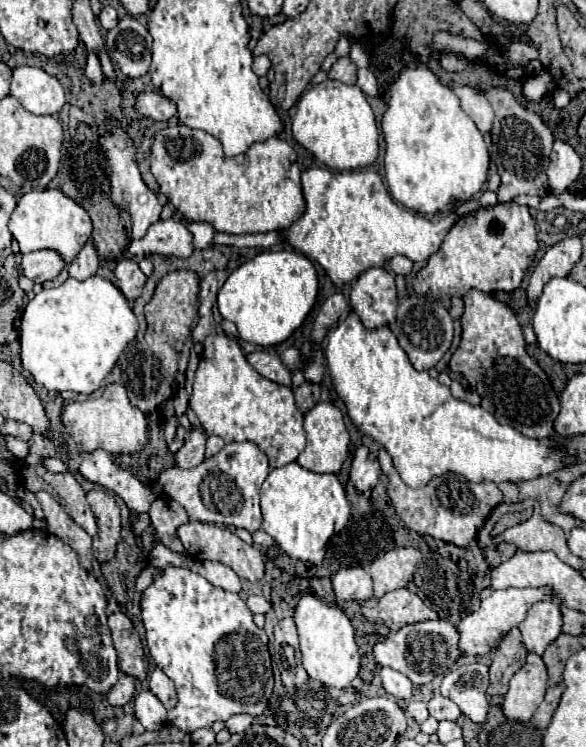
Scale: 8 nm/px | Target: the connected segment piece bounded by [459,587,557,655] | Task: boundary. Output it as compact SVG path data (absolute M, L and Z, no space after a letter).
M537 587L537 589L505 589L505 591L493 591L487 599L481 601L481 607L473 613L469 613L461 623L459 623L459 631L461 631L461 641L459 647L465 655L485 655L487 651L491 651L493 647L497 647L501 643L501 639L509 633L511 627L517 627L529 607L535 601L555 601L557 599L557 591L553 591L553 587Z

